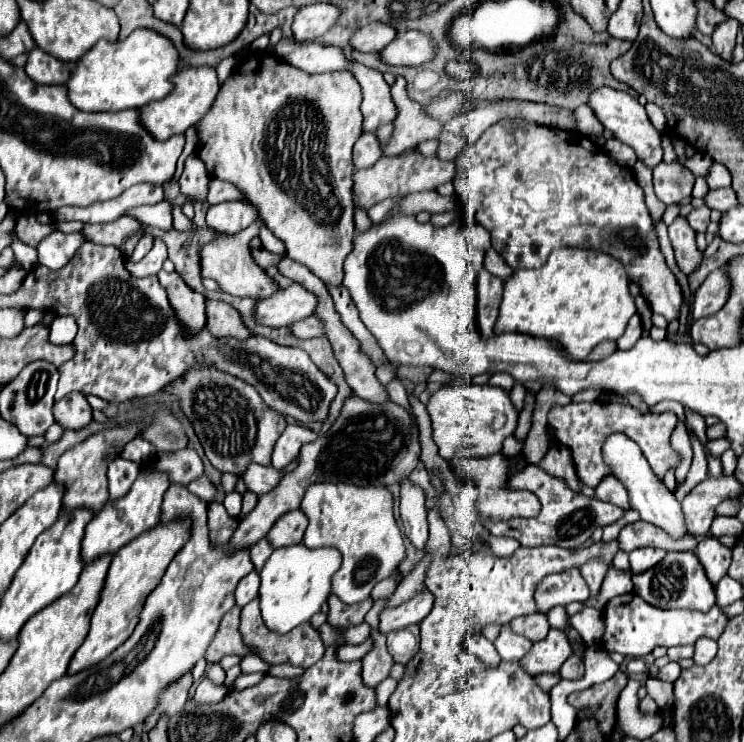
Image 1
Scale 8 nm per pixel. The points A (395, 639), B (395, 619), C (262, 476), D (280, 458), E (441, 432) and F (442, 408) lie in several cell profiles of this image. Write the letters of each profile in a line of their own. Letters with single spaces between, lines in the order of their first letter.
A
B
C
D
E F

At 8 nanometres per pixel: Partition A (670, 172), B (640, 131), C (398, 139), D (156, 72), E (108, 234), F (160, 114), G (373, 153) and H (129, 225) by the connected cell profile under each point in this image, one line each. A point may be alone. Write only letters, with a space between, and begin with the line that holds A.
A
B
C
D
E H
F
G

